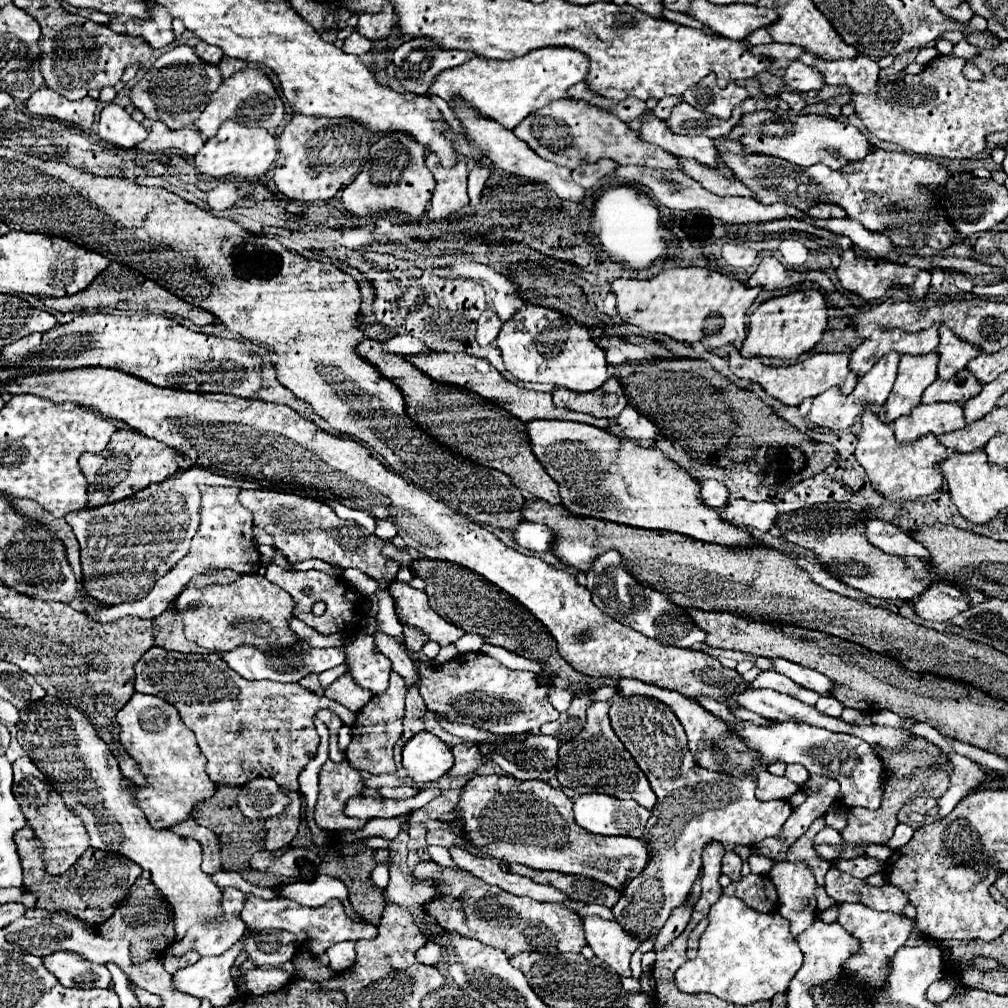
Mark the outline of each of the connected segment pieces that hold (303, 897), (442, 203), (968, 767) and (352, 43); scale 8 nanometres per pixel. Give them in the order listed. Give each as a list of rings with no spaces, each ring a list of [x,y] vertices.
[[[317,875],[312,881],[298,881],[292,885],[282,885],[278,889],[282,889],[282,897],[310,907],[320,907],[330,899],[344,901],[348,898],[345,885],[328,875]]]
[[[430,153],[426,157],[426,167],[432,171],[436,179],[432,205],[426,215],[430,221],[446,221],[468,205],[468,193],[466,193],[468,159],[466,155],[460,155],[460,163],[456,167],[444,169],[440,167],[440,161],[436,159],[436,155]]]
[[[950,747],[950,759],[952,759],[952,763],[954,763],[952,785],[950,785],[950,789],[938,799],[938,817],[946,817],[946,815],[954,809],[954,805],[972,791],[972,787],[976,787],[978,783],[984,781],[984,777],[988,777],[988,775],[978,767],[978,763],[970,761],[968,757],[962,757],[962,755],[954,753],[952,747]]]
[[[354,31],[354,33],[344,41],[342,51],[344,51],[344,53],[350,53],[350,55],[366,55],[372,47],[374,47],[372,41],[364,39],[360,33]]]

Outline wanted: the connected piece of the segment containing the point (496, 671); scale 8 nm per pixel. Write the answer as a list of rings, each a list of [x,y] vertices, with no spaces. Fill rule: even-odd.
[[[466,653],[440,665],[420,667],[420,695],[428,711],[452,723],[466,723],[494,735],[536,733],[544,723],[556,721],[558,711],[548,701],[550,685],[538,683],[534,673],[508,671],[496,659],[482,653]]]

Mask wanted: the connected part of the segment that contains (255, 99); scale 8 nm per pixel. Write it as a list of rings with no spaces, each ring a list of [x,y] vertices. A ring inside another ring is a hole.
[[[248,67],[248,69],[236,71],[230,79],[222,81],[222,85],[210,97],[210,103],[206,105],[206,109],[194,121],[194,129],[200,131],[206,139],[210,139],[216,135],[218,127],[228,119],[244,127],[262,127],[262,129],[276,129],[282,123],[284,119],[282,99],[278,97],[272,81],[264,73]]]

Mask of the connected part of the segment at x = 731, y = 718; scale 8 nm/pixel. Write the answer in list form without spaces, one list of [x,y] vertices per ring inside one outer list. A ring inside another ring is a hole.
[[[701,696],[696,701],[702,705],[706,710],[714,714],[715,716],[723,719],[726,722],[731,723],[740,723],[742,720],[736,718],[728,709],[727,706],[723,705],[722,703],[719,703],[715,701],[714,699],[711,699],[708,696]]]

